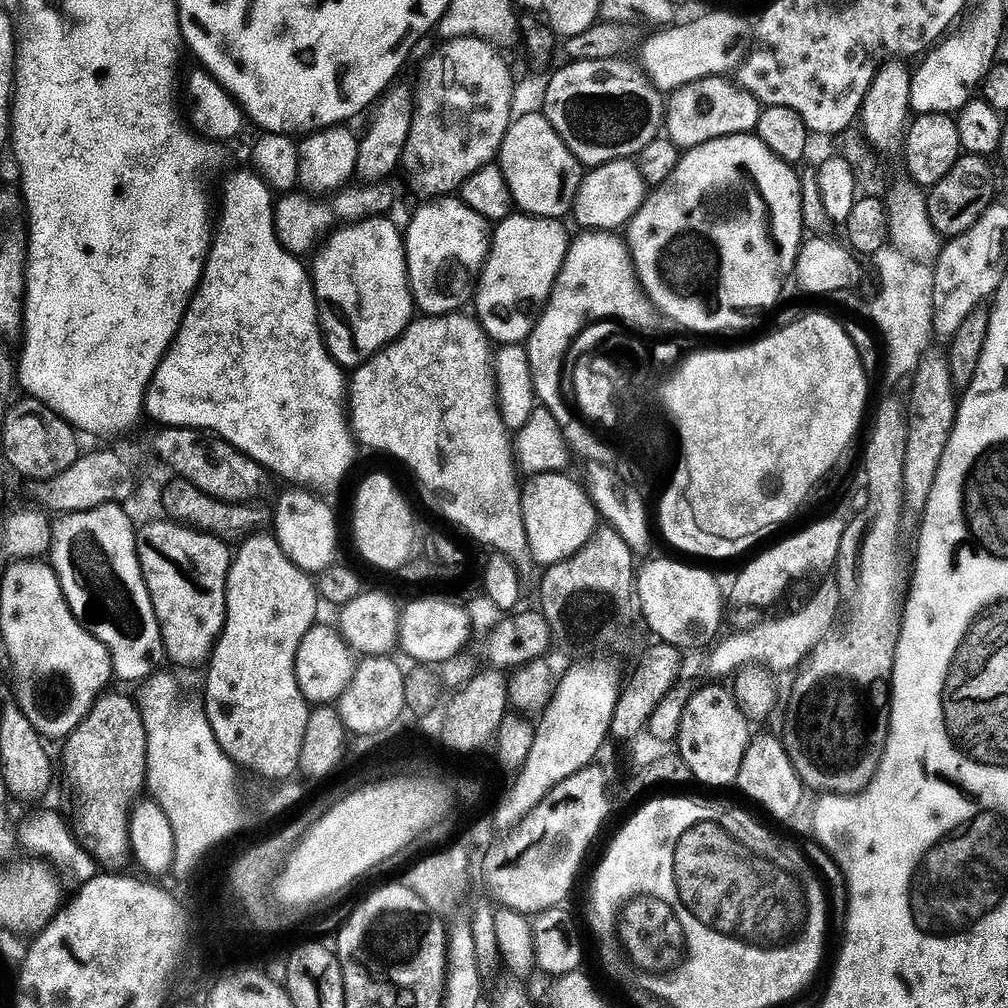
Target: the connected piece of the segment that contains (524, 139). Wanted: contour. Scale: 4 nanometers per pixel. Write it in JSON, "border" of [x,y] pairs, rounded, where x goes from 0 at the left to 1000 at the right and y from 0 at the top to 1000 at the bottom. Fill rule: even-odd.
{"border":[[[535,110],[528,111],[525,115],[513,114],[508,121],[508,127],[502,133],[500,143],[496,147],[494,166],[500,170],[500,176],[504,187],[508,189],[508,196],[511,205],[517,211],[526,214],[538,214],[542,218],[556,218],[560,213],[566,211],[569,206],[569,199],[577,184],[576,164],[571,154],[563,148],[552,126],[544,120],[544,116]]]}

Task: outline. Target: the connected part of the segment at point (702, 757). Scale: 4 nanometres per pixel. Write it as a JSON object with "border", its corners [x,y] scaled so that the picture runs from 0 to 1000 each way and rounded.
{"border":[[[698,681],[691,685],[683,696],[676,713],[673,748],[685,760],[691,775],[706,782],[729,779],[734,772],[736,756],[740,752],[742,739],[748,733],[748,725],[742,710],[725,686],[718,683]]]}

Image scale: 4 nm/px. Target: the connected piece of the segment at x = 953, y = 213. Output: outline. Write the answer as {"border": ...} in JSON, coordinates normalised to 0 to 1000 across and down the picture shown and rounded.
{"border":[[[953,154],[951,161],[944,167],[942,173],[936,175],[930,183],[924,184],[921,194],[921,210],[925,213],[925,222],[934,235],[945,236],[960,230],[983,206],[988,194],[988,171],[984,168],[985,160],[979,155]]]}

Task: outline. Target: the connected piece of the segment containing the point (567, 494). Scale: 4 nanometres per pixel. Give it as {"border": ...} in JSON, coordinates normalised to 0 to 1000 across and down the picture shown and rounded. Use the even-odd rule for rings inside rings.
{"border":[[[555,467],[538,468],[527,473],[518,491],[520,493],[520,521],[524,531],[524,546],[527,555],[540,562],[549,562],[565,556],[583,540],[593,525],[593,511],[586,494]]]}

